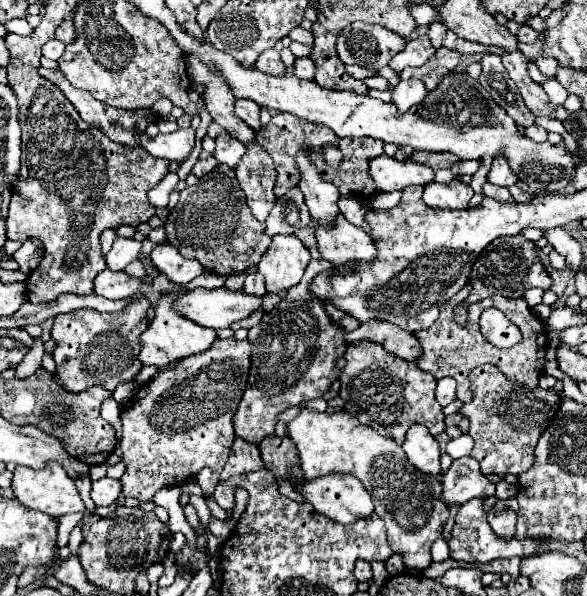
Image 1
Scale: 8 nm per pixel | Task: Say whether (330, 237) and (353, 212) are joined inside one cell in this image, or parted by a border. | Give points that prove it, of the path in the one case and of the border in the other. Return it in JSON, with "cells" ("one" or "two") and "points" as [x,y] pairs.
{"cells":"two","points":[[339,213],[342,213],[342,216],[350,224],[363,228],[369,233]]}

